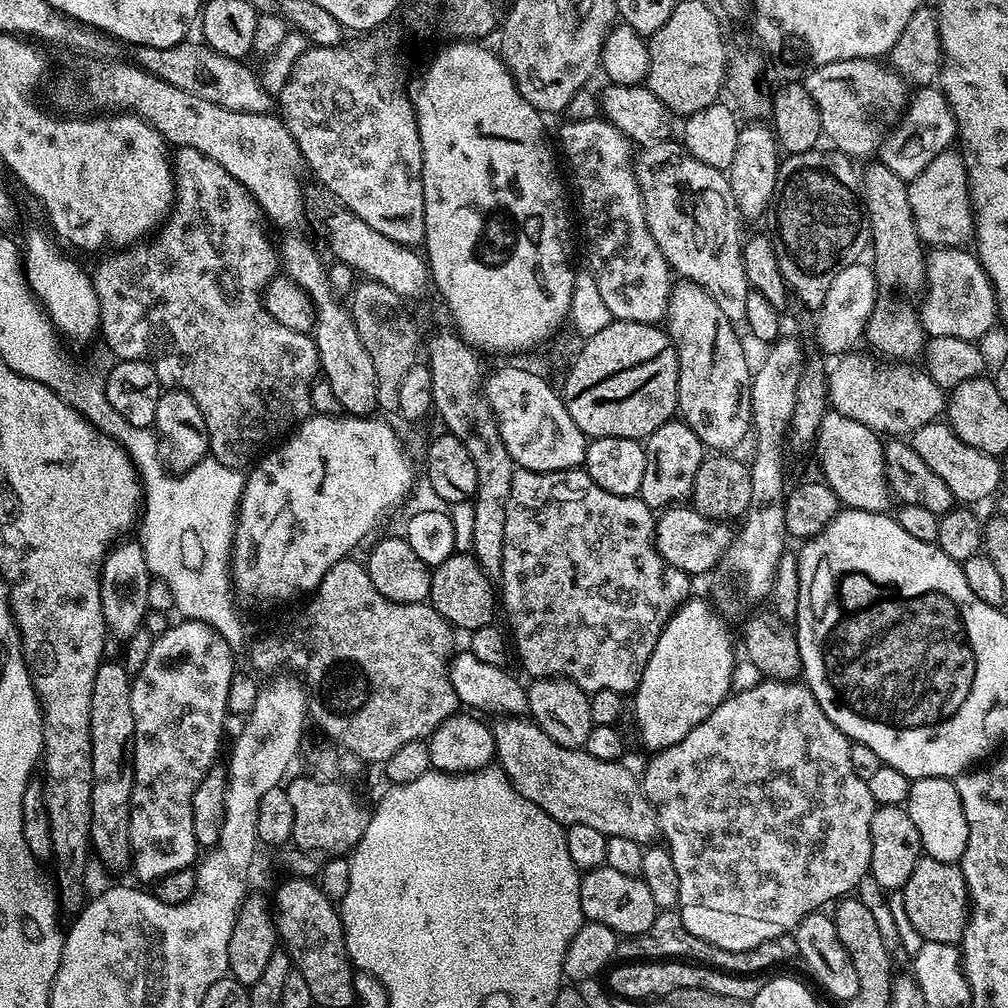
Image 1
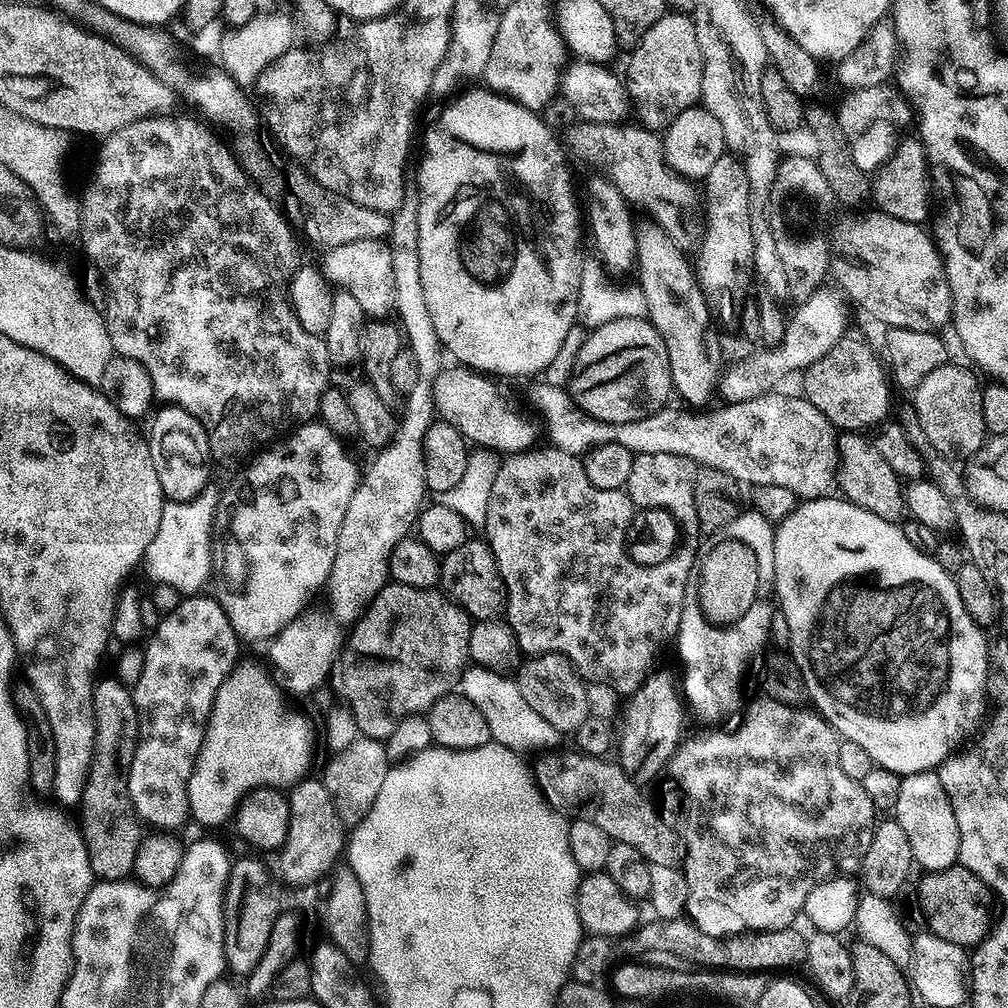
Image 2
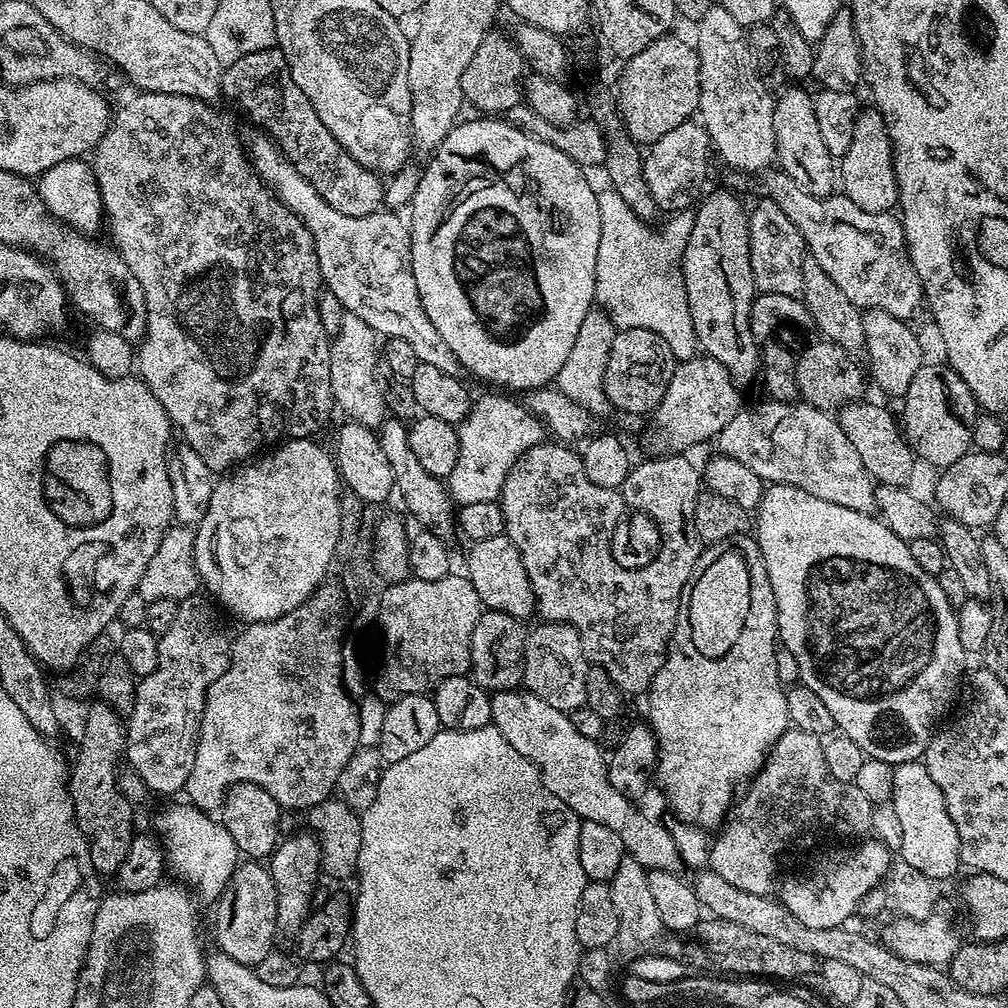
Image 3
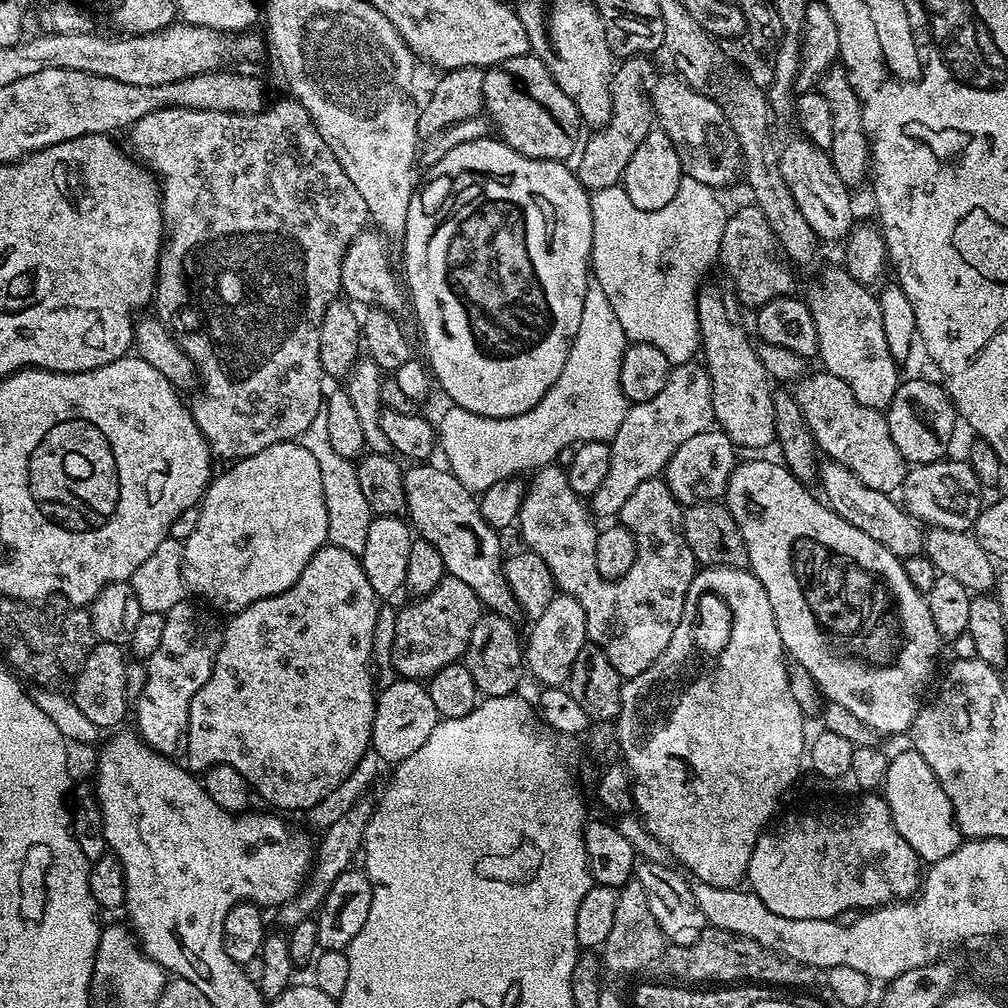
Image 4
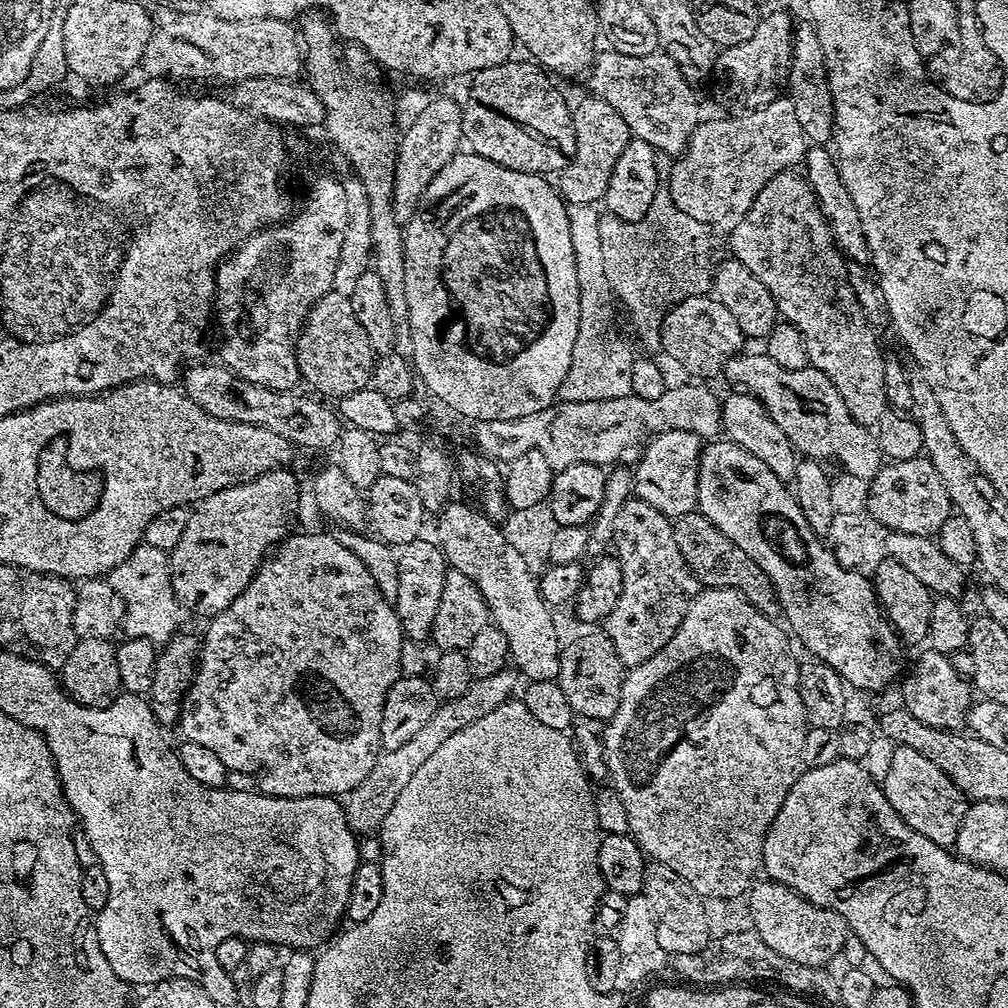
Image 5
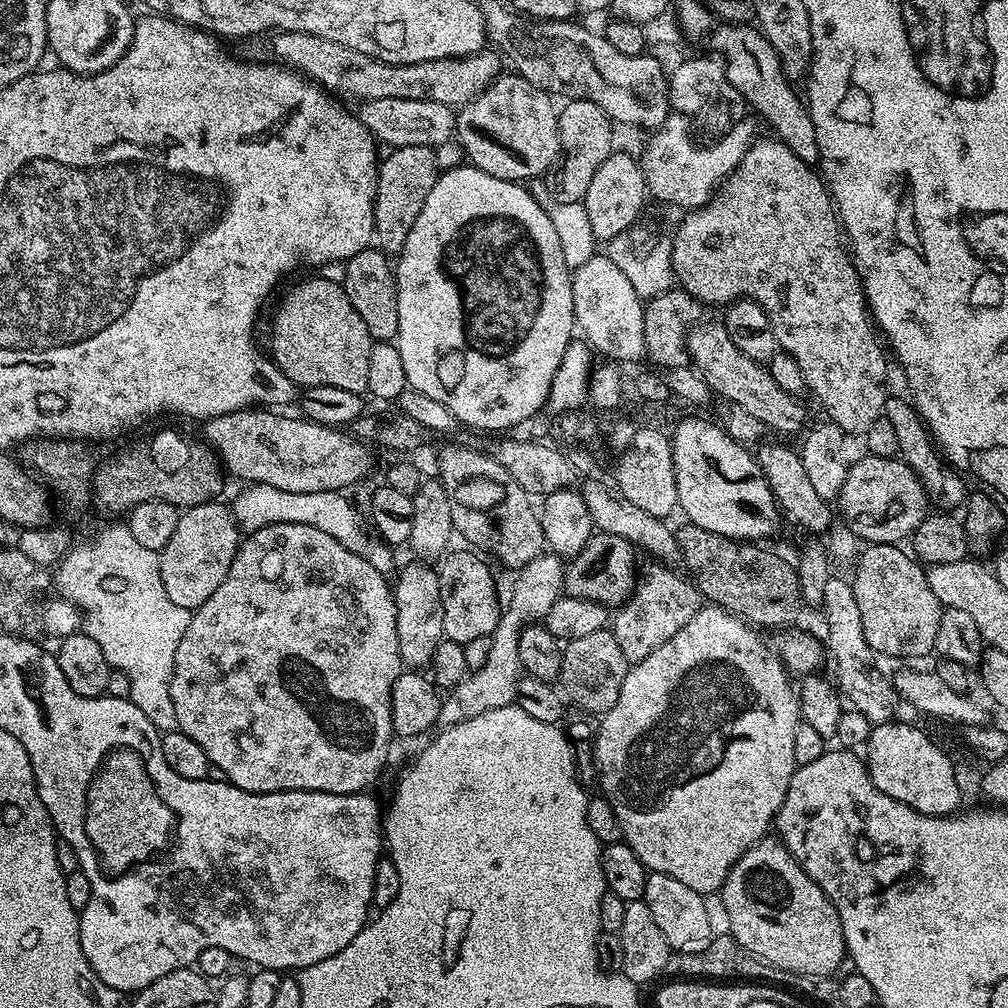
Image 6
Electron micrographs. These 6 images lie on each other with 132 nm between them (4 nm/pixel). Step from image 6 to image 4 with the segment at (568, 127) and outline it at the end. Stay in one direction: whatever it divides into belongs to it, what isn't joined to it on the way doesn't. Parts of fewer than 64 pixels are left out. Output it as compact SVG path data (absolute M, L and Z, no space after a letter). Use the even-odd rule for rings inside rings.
M634 56L623 61L624 64L615 69L612 74L612 113L606 127L591 133L592 137L585 139L582 151L579 153L580 165L575 165L576 177L586 189L596 192L604 187L614 187L621 183L626 162L630 162L634 150L642 146L642 138L654 128L654 113L649 89L644 88L644 79L652 72L651 59L644 56Z

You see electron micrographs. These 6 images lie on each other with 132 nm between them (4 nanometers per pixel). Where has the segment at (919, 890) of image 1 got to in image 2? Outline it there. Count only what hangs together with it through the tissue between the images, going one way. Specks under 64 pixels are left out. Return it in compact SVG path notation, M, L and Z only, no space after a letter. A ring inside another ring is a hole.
M959 862L941 872L930 872L921 877L920 908L928 923L925 924L927 931L967 950L986 939L994 927L994 893L991 888L987 888L973 872L963 868Z

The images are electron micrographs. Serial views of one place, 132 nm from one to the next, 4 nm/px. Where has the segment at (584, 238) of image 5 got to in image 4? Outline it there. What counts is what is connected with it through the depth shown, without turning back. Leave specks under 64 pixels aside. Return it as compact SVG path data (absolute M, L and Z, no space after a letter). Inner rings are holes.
M595 282L589 283L586 298L582 301L582 322L578 322L578 334L574 334L570 354L566 354L566 366L562 366L558 382L554 382L554 386L546 390L542 402L538 402L534 410L526 410L526 414L510 418L486 418L470 410L448 406L444 417L438 420L438 448L441 453L444 451L443 463L448 471L473 494L481 494L496 482L519 477L519 472L531 473L559 461L560 452L567 453L573 445L585 444L587 440L609 442L614 439L630 407L620 381L622 354L628 349L629 343L626 331L622 330L605 290Z

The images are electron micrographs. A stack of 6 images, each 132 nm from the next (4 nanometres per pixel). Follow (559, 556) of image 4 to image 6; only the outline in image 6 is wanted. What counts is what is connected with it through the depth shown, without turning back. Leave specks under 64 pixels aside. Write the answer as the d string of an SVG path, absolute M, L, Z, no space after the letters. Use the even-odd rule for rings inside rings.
M663 562L648 563L652 564L645 568L643 565L632 597L615 609L610 620L610 630L622 654L626 654L629 665L650 658L658 646L666 646L666 642L670 642L670 638L674 638L674 634L678 634L678 630L682 630L682 626L686 626L702 607L701 594L687 575L679 576L675 567Z

